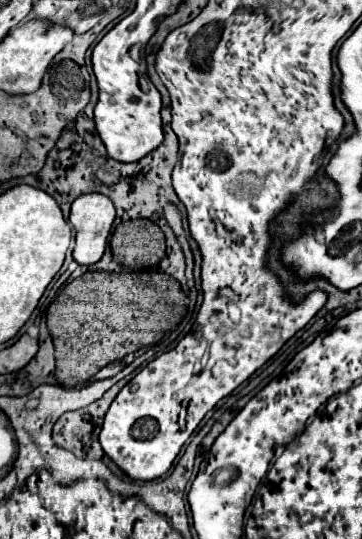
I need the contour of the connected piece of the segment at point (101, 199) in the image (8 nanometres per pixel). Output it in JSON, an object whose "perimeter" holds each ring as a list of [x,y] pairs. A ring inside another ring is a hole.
{"perimeter":[[[83,194],[73,202],[69,220],[77,232],[73,250],[75,262],[83,266],[99,262],[115,220],[113,202],[103,194]]]}

